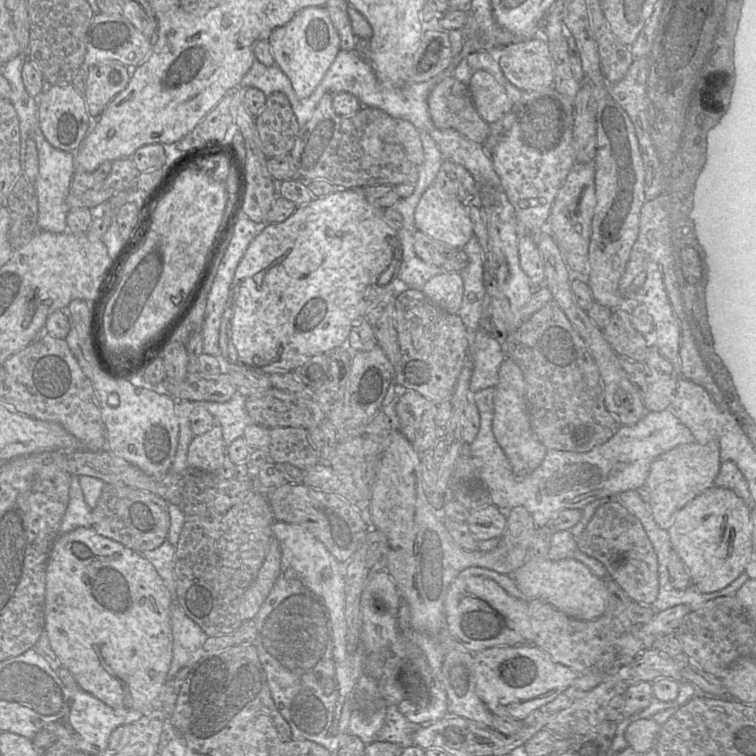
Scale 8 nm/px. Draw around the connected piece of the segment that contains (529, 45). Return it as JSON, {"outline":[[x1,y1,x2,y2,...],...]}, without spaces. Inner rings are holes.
{"outline":[[542,36,501,47,497,59,505,77,522,91,538,91,554,84,554,61]]}

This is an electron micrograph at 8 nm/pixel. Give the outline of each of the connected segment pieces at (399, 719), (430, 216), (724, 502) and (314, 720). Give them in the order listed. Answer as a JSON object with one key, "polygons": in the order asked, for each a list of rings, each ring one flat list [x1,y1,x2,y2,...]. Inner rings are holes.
{"polygons":[[[387,702,385,719,374,742,390,742,404,749,414,745,413,735,420,728,420,724,407,720,394,703]],[[433,185,423,193,414,219,417,230,456,249,474,236,467,208,457,196,447,196]],[[712,486,686,504,668,529,672,549,685,564,693,585,703,593,719,591,744,571,752,552,751,508,732,490]],[[282,521,272,526,281,550,280,573,266,600,253,618,257,635,254,641,265,670,274,704,290,726,294,740,308,740,332,752,338,743,338,725,347,696,364,674,364,651,358,643,353,654,347,651,345,620,344,565,305,528]]]}

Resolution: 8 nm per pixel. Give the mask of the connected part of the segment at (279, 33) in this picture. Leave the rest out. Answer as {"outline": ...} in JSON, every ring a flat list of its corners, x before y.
{"outline":[[325,6,300,10,288,23,274,29,268,42,275,64,289,78,299,99,314,92,341,50,339,34]]}

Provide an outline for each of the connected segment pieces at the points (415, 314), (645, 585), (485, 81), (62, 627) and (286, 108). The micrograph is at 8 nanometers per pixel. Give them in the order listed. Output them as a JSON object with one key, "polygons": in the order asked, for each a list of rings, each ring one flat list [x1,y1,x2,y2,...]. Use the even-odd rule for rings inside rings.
{"polygons":[[[409,288,395,298,395,329,399,362,394,365,398,384,436,404,450,399,460,371,470,355,471,335,458,314,450,314,431,302,421,290]],[[618,501,600,506,578,539,577,548,598,560,633,602,652,605,659,592,658,561,654,548,638,518]],[[474,72,468,85,478,113,489,124,500,120,512,110,513,101,489,72]],[[79,527,68,533,60,534,55,541,47,565,44,631,48,635,50,645,57,658,62,666,70,671,78,686,111,708,139,711,143,715,160,708,159,694,172,661,171,604,170,591,154,566,144,558,142,553,137,553,119,542,101,536,92,527]],[[281,92,267,96,255,124,267,158,290,153,301,130,289,99]]]}

